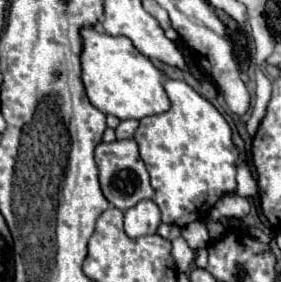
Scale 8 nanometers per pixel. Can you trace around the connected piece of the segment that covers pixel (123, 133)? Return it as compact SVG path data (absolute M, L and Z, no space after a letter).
M135 119L121 121L121 123L119 123L119 127L115 129L117 139L131 139L131 137L133 137L133 133L135 133L135 129L137 129L137 125L139 125L139 121L135 121Z

